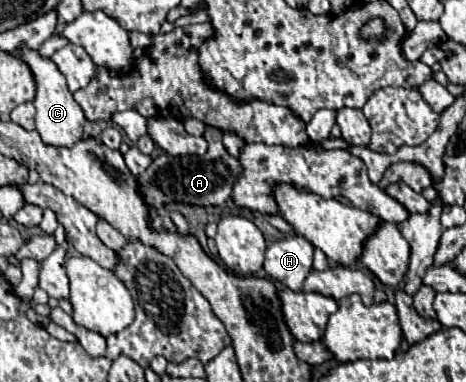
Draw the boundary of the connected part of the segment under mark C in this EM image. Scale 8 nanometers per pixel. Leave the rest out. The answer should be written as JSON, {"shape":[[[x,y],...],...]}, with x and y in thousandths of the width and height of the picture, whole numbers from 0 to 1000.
{"shape":[[[47,115],[39,126],[39,141],[73,194],[73,215],[77,215],[77,257],[73,257],[77,340],[86,346],[90,366],[107,382],[155,382],[155,377],[163,377],[176,361],[176,330],[180,330],[185,309],[180,309],[176,283],[167,283],[167,267],[155,257],[155,241],[142,225],[142,204],[133,199],[124,173],[107,152],[94,152],[82,131],[69,131],[69,126]]]}

